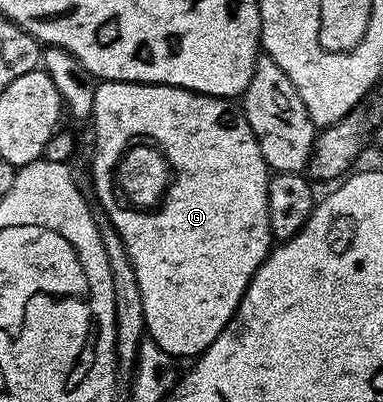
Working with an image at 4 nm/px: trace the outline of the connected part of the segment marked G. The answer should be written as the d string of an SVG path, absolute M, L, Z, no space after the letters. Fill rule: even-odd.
M98 81L97 91L95 92L95 104L93 105L93 117L91 119L93 125L93 134L97 137L97 147L93 150L93 186L97 189L97 198L100 209L107 212L107 216L111 220L111 224L115 224L115 228L119 232L119 236L123 236L123 244L127 248L127 256L131 256L131 264L135 268L135 280L139 280L139 292L143 292L143 316L145 317L145 328L148 337L152 342L157 344L159 348L176 360L189 358L196 359L205 353L205 349L222 334L225 327L229 325L233 315L237 312L237 305L243 300L245 290L249 286L250 280L255 276L255 272L265 263L265 258L269 255L271 249L271 235L268 222L268 184L271 177L269 165L263 160L263 152L259 152L259 144L255 140L255 132L251 132L251 124L247 124L244 113L240 105L234 104L227 98L213 98L209 94L197 94L194 90L184 90L178 86L154 86L143 82L107 82Z

